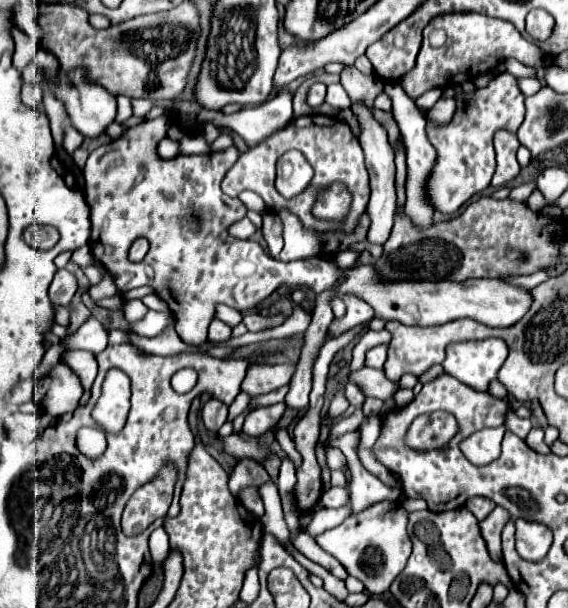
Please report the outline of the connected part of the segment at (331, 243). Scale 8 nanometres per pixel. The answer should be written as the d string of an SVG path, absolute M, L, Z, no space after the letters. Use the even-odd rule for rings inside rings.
M283 212L281 214L281 222L283 222L283 240L285 246L279 254L281 262L295 262L295 260L307 260L319 252L331 252L337 254L341 250L345 250L351 242L357 240L365 240L367 234L367 216L361 220L359 230L353 236L343 236L343 234L329 234L327 238L317 238L317 234L303 230L299 224L299 218L293 216L291 212Z

